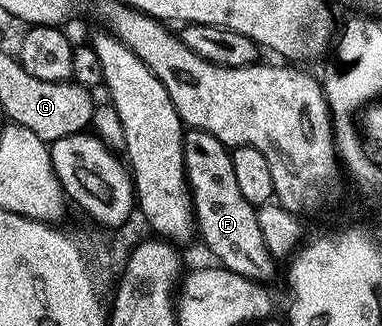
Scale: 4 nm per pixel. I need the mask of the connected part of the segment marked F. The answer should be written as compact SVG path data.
M185 131L185 176L193 194L193 214L199 239L209 246L220 266L254 281L269 281L277 271L275 255L264 243L257 220L258 208L243 197L235 182L235 169L230 148L210 131Z

